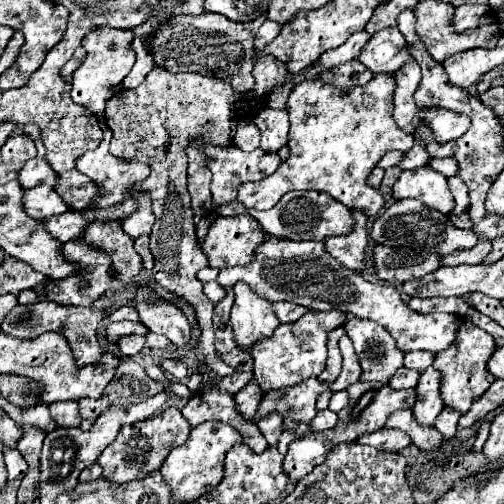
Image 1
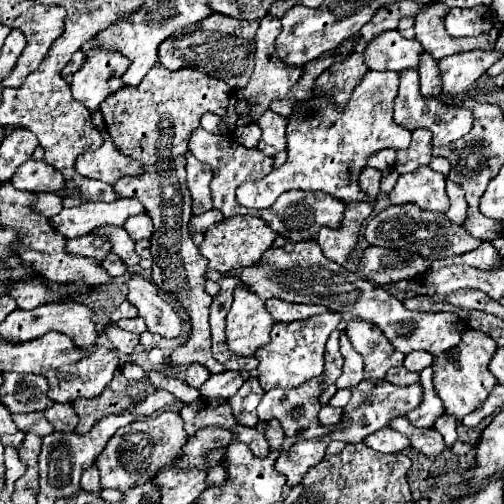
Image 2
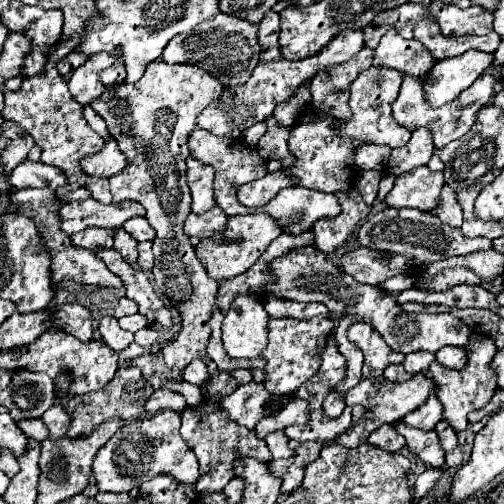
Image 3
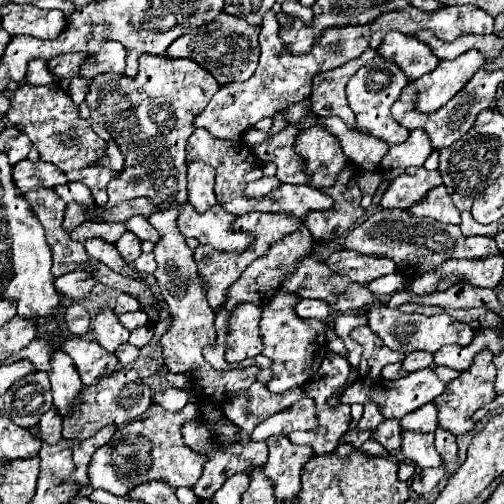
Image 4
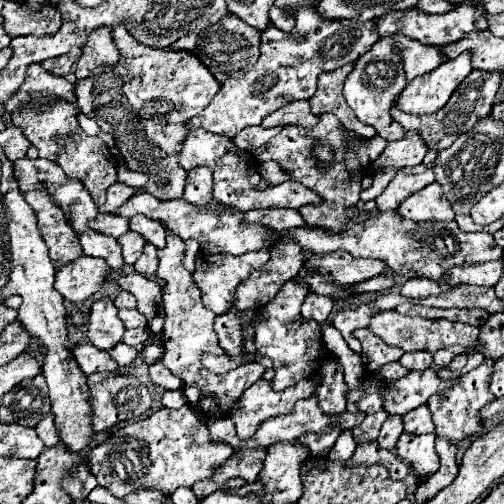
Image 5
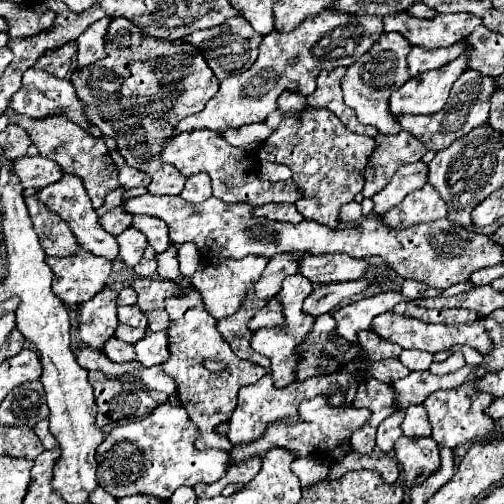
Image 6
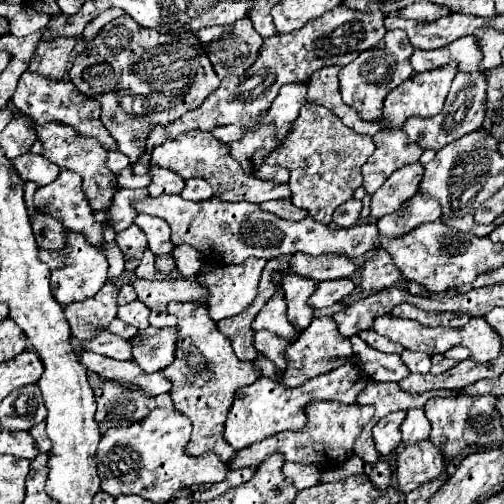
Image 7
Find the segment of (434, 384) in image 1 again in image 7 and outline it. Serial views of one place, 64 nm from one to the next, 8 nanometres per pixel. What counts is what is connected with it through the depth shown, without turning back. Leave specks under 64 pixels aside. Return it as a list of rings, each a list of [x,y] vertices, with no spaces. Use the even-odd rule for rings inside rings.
[[[422,408],[406,410],[406,418],[400,428],[402,428],[402,442],[404,444],[414,444],[414,442],[430,436],[430,424],[428,424],[428,418]]]

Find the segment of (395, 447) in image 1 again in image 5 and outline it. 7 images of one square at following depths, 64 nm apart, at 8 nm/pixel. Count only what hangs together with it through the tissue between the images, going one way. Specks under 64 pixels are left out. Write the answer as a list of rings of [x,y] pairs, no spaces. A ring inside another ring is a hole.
[[[390,416],[380,429],[378,444],[386,450],[394,450],[398,438],[402,434],[402,416]]]

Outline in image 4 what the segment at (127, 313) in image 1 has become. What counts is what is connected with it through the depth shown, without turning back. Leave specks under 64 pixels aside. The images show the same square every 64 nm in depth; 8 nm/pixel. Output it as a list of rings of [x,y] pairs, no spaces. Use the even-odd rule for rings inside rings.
[[[120,294],[118,300],[116,300],[116,308],[114,312],[120,316],[120,314],[126,314],[126,312],[136,312],[140,308],[138,300],[134,296],[128,296],[128,294]]]

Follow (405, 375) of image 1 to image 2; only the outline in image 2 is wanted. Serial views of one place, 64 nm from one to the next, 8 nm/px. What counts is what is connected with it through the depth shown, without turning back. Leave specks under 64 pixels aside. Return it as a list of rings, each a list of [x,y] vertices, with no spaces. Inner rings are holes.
[[[398,366],[398,368],[392,368],[392,372],[388,372],[386,380],[392,384],[398,384],[398,386],[400,384],[414,384],[414,382],[418,382],[418,374],[406,370],[404,366]]]

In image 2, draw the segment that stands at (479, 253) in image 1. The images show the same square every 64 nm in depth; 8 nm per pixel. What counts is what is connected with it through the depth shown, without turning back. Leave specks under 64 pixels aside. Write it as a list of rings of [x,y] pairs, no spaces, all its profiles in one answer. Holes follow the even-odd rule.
[[[482,242],[476,250],[472,250],[468,254],[450,256],[450,258],[442,258],[442,260],[432,262],[430,270],[440,270],[444,266],[454,266],[454,264],[468,264],[468,266],[476,266],[480,270],[488,270],[488,268],[494,268],[496,264],[500,264],[500,256],[492,248],[490,242]]]

